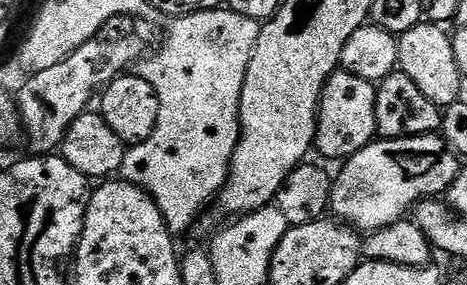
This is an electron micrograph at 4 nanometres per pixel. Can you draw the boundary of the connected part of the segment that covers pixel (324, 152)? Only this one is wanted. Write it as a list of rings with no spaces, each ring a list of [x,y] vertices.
[[[343,68],[336,70],[326,80],[320,97],[320,111],[316,114],[316,138],[314,150],[324,158],[346,160],[362,148],[366,148],[377,137],[374,120],[374,100],[376,86],[354,76]]]

